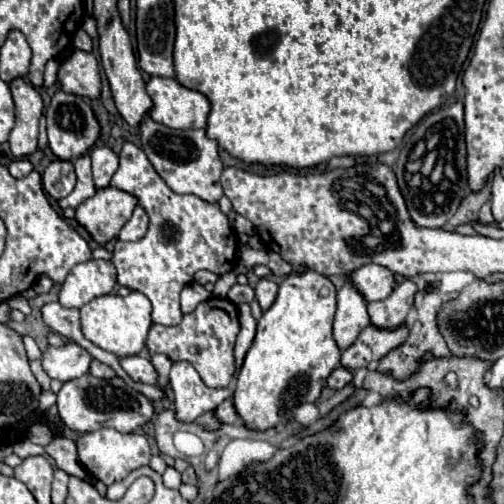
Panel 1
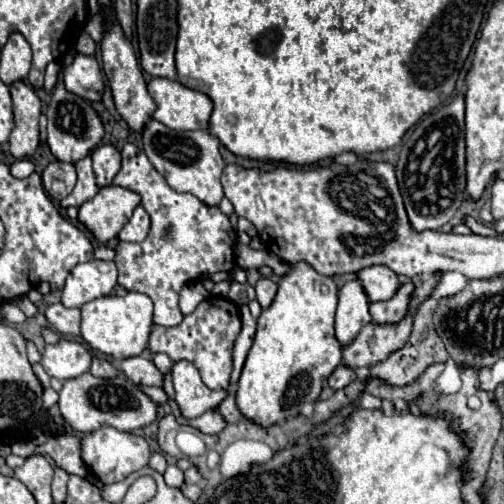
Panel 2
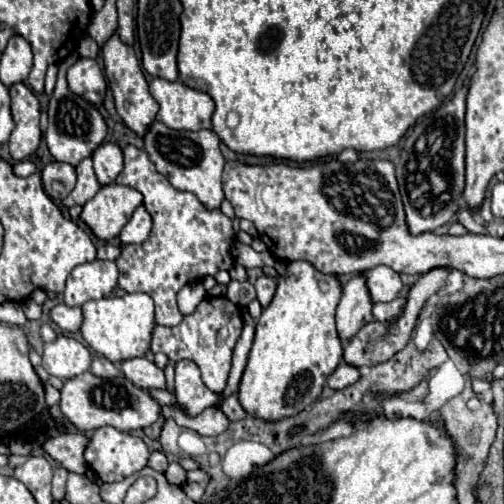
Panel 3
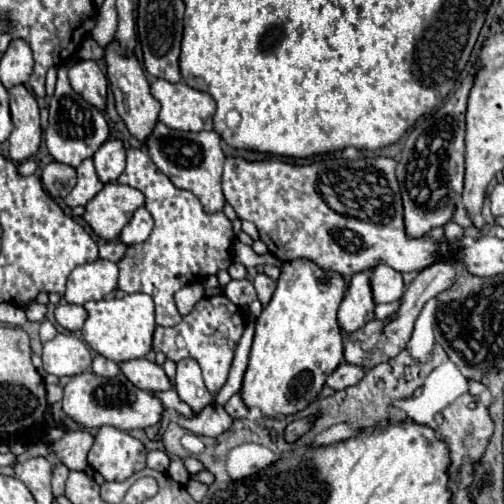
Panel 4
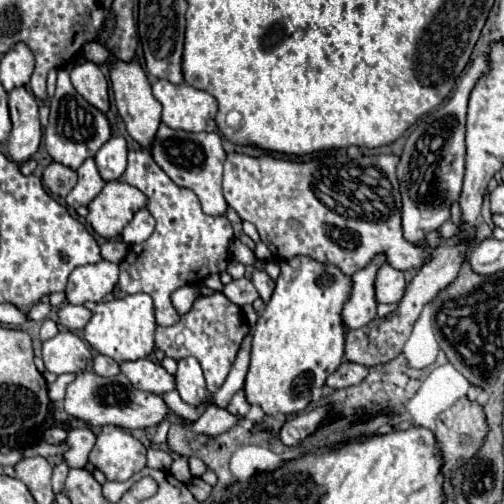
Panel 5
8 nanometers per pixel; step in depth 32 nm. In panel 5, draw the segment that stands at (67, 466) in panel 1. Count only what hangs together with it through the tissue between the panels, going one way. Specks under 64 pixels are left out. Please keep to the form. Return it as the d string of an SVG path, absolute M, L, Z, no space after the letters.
M78 428L68 432L68 438L64 440L68 444L68 450L62 454L64 462L70 468L84 468L88 462L88 454L96 442L96 436L90 428Z

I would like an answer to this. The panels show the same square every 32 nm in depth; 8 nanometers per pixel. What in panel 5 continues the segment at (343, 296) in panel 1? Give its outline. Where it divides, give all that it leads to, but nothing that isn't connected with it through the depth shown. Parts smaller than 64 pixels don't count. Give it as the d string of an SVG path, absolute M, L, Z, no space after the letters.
M376 256L366 268L352 276L352 294L344 302L340 318L348 330L356 330L366 326L376 318L376 298L374 298L374 278L378 268L384 264L384 256Z

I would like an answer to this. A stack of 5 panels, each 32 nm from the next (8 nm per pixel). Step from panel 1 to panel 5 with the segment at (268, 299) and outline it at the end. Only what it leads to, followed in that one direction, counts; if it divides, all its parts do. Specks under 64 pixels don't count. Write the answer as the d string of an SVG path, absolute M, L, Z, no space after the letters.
M254 270L254 274L252 274L252 282L254 282L254 286L256 286L256 290L258 290L258 294L260 294L260 298L264 300L264 304L270 300L270 296L272 296L272 292L274 292L274 280L264 272L264 270Z

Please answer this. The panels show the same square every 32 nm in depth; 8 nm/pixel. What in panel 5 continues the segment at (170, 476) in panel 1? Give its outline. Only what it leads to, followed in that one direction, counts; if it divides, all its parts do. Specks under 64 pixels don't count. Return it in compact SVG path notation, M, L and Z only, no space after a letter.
M174 456L174 462L172 462L172 466L170 466L170 470L168 470L176 480L180 480L180 482L184 482L184 484L188 484L190 482L190 470L188 470L188 464L186 464L186 458L182 458L182 456Z

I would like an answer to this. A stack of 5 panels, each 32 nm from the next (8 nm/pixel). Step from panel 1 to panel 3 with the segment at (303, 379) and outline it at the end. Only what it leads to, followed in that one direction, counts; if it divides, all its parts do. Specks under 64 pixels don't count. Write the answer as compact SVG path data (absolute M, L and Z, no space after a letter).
M290 262L286 272L278 278L278 290L266 310L256 324L256 336L252 350L248 354L248 362L238 386L238 400L244 412L254 414L260 420L284 420L288 416L296 416L304 410L304 406L318 400L326 378L336 370L342 362L342 342L336 334L334 314L340 302L342 286L336 276L326 276L318 272L310 262Z

